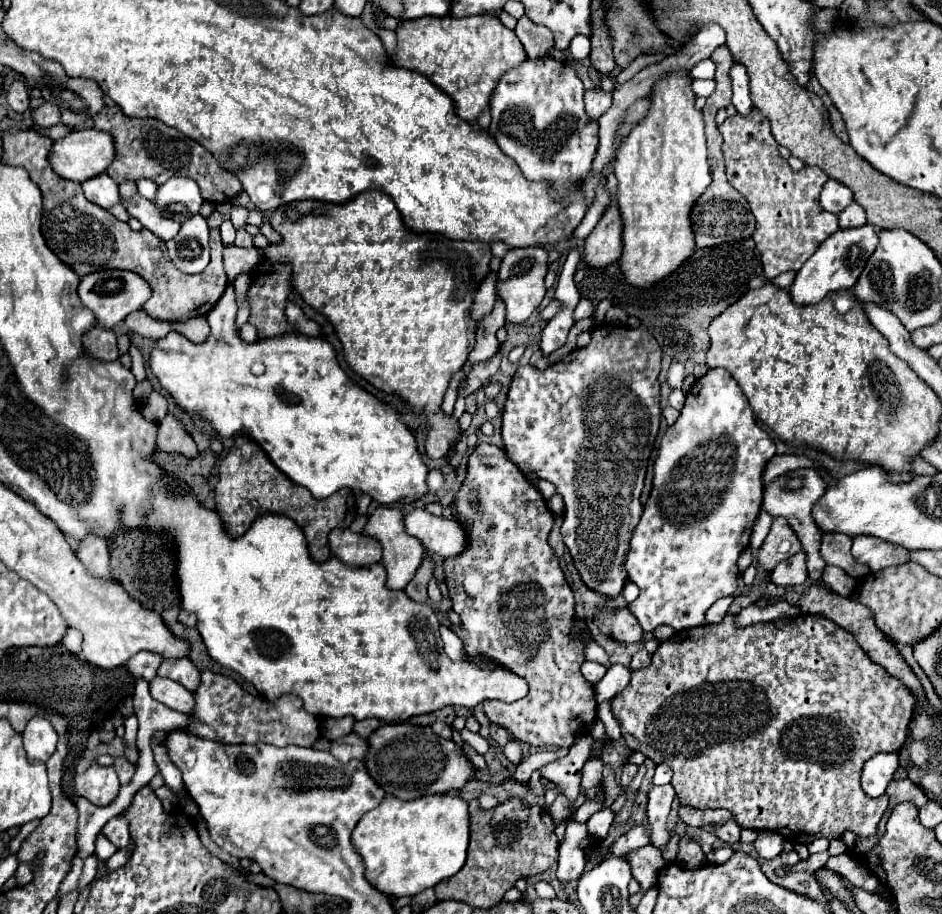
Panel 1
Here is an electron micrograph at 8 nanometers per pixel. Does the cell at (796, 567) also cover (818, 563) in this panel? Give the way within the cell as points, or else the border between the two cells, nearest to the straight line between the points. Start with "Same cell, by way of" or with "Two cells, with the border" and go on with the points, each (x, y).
Two cells, with the border (802, 550), (806, 552), (806, 563), (809, 579)

